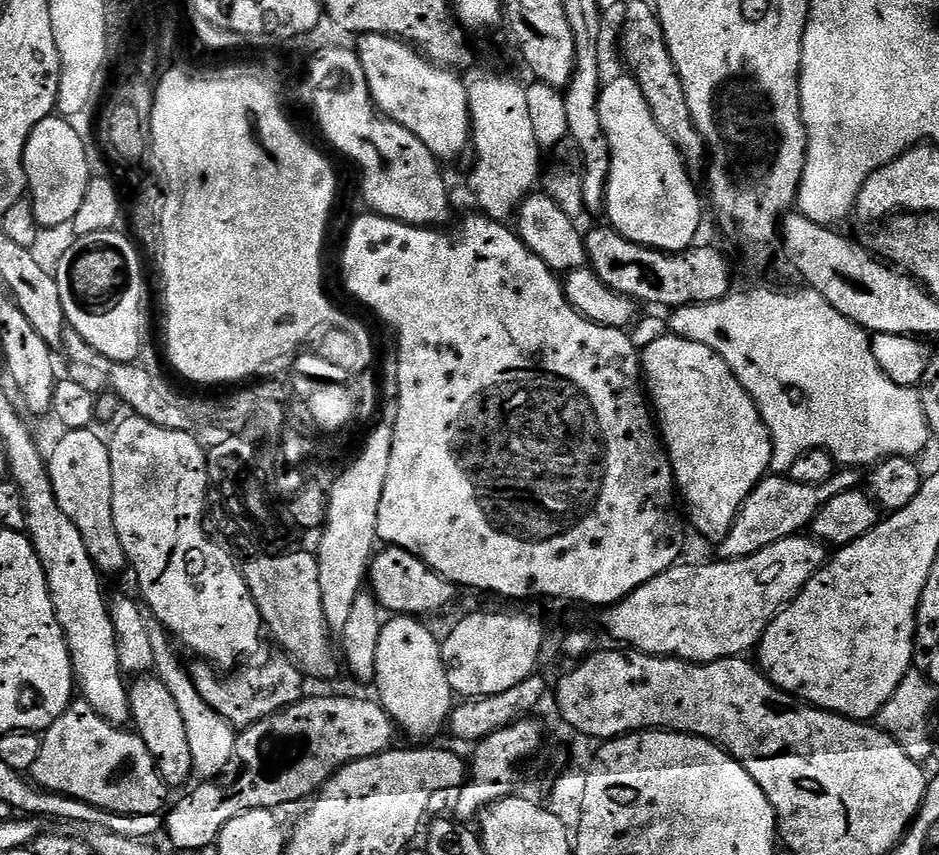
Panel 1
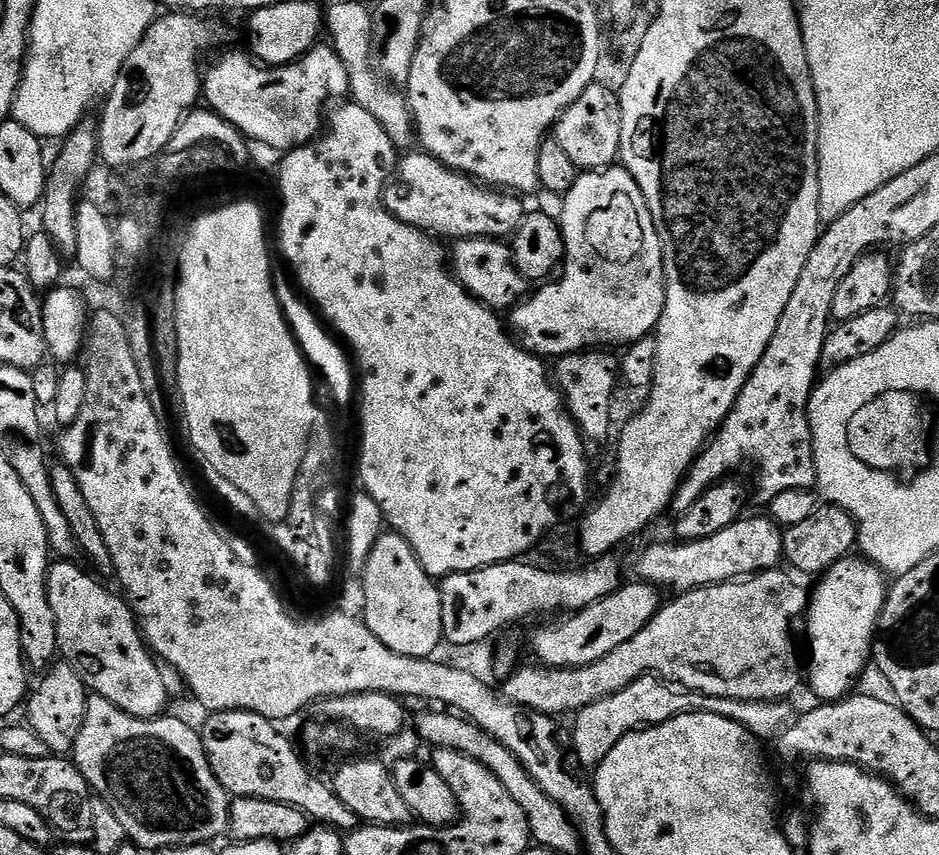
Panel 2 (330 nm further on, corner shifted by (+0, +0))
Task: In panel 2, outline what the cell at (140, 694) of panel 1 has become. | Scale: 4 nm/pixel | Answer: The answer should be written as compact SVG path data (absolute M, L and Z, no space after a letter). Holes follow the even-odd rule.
M76 562L56 563L48 570L48 597L58 626L59 655L71 664L84 685L106 698L106 702L140 720L159 717L167 709L168 684L140 631L131 604L123 595L115 596L103 588L91 571L83 572L72 564Z

